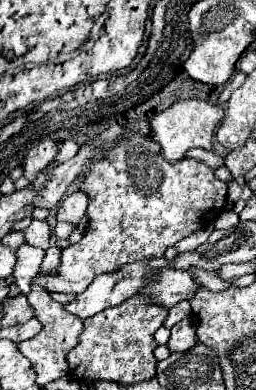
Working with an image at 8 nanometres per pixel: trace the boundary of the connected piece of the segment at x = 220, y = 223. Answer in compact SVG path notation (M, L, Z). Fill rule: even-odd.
M228 210L228 212L222 212L216 220L214 220L214 228L216 230L230 230L232 226L236 226L240 220L238 220L238 214L236 212L232 212L232 210Z

